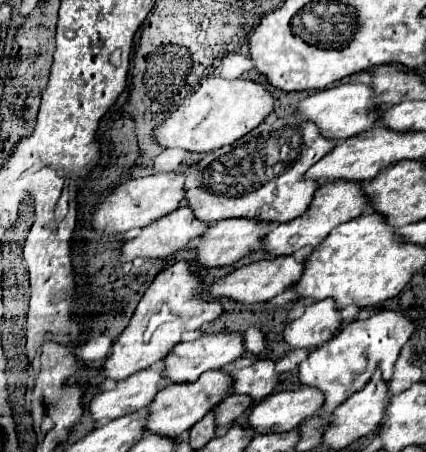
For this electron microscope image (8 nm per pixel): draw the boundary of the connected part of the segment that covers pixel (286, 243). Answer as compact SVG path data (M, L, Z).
M320 182L308 210L302 216L298 216L290 222L278 224L272 230L268 230L268 234L262 238L262 248L270 256L292 256L294 252L298 252L306 246L310 246L310 248L318 246L318 242L322 242L326 238L326 234L330 234L330 230L334 230L336 226L340 226L344 222L358 218L366 206L368 206L368 200L362 194L360 184L354 184L354 182Z

